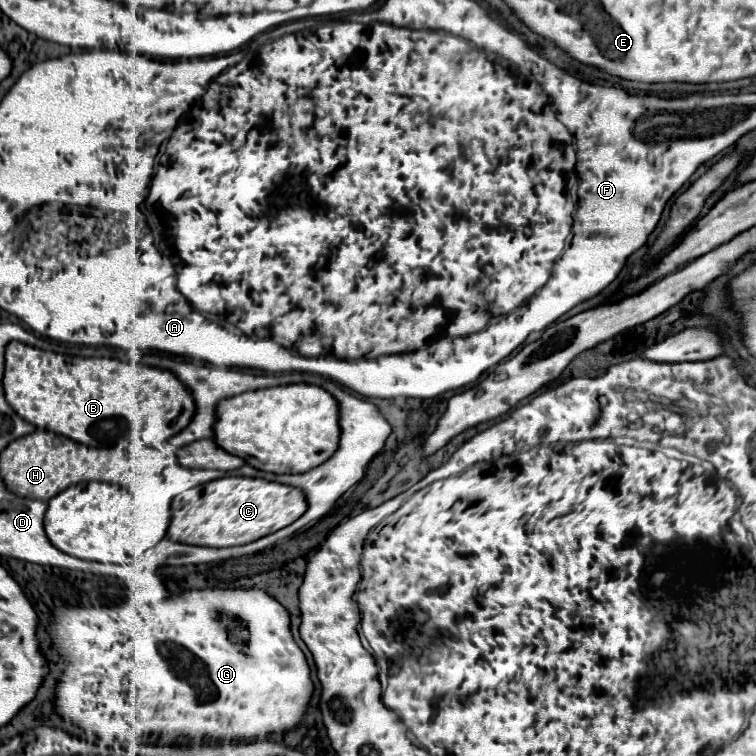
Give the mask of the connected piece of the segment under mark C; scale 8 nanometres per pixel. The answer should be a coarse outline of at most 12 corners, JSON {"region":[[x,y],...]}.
{"region":[[225,476],[173,500],[167,538],[249,544],[295,522],[299,488]]}

